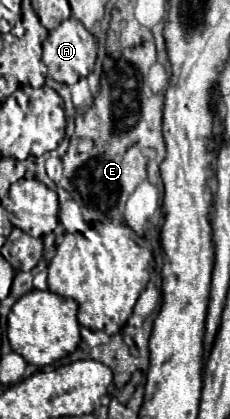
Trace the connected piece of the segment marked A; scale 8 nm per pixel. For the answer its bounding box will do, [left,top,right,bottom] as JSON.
[42,18,98,86]

